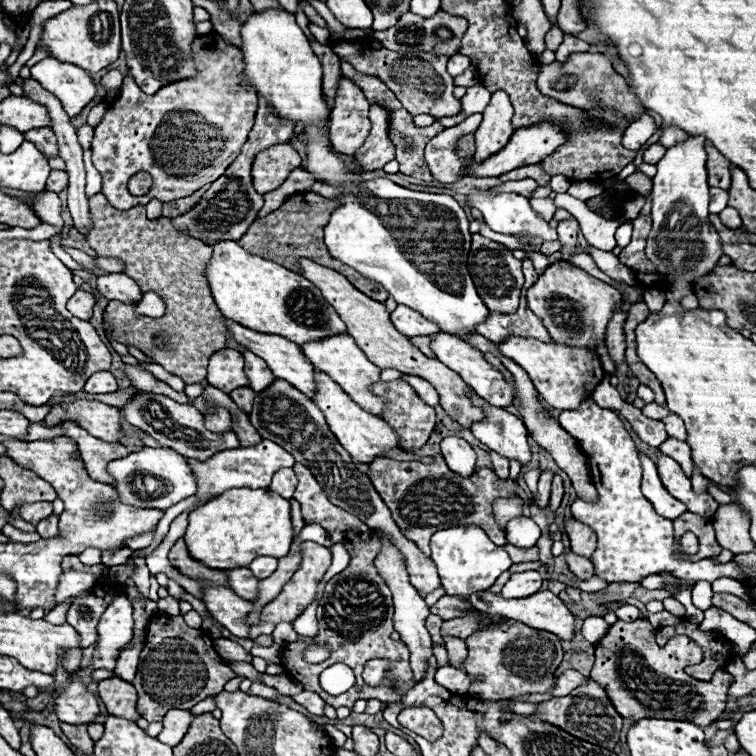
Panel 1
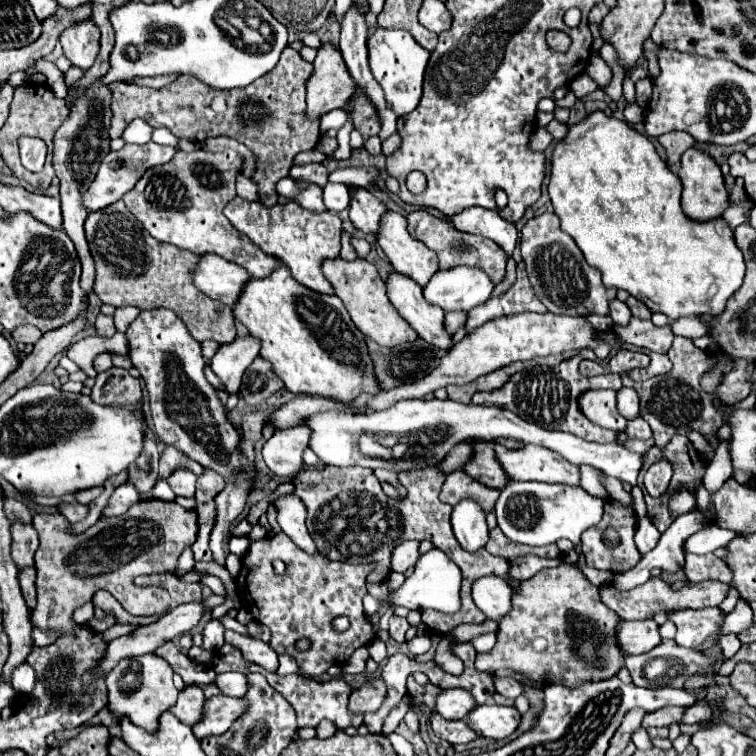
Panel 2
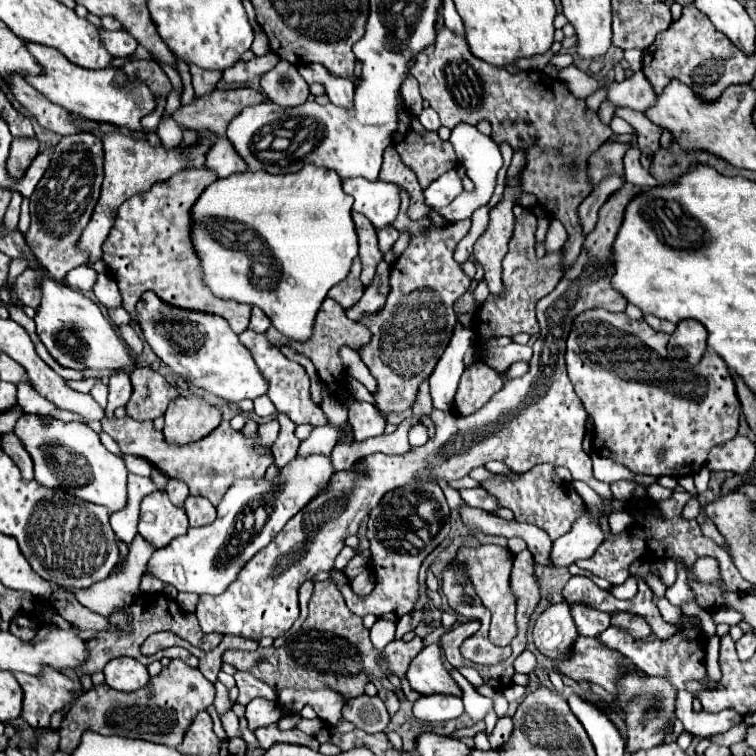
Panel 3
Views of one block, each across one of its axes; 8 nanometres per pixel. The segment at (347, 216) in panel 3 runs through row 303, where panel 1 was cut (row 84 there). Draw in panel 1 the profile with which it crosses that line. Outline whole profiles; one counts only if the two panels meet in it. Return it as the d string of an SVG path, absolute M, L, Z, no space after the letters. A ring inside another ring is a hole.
M282 8L252 12L242 24L242 62L244 62L242 78L246 86L254 88L270 104L270 108L278 118L282 120L290 118L294 126L304 124L304 130L298 136L306 148L304 170L314 174L316 182L340 190L340 194L336 196L336 200L340 200L340 206L332 210L330 222L324 226L324 244L330 256L354 268L364 278L382 284L398 304L418 310L426 320L434 322L440 328L440 332L458 336L460 340L466 340L468 334L474 334L476 326L482 324L490 312L486 310L484 302L478 298L478 292L466 268L466 260L470 252L470 232L468 232L468 218L462 206L448 194L408 190L394 184L388 178L364 180L364 174L352 168L352 162L346 162L330 148L328 124L330 124L332 110L328 108L322 94L322 64L314 54L310 40L296 24L294 14Z

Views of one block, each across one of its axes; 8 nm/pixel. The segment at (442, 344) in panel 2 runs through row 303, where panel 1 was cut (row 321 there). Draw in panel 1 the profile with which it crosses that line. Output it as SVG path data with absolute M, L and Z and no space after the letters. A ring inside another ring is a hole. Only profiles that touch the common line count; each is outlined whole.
M398 304L396 310L390 314L390 320L394 324L394 328L412 338L412 336L430 336L440 332L436 326L432 326L432 322L426 322L426 318L422 318L422 314L418 314L416 310L410 310L408 306Z

